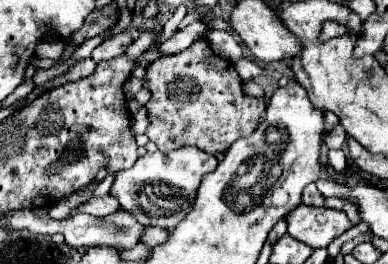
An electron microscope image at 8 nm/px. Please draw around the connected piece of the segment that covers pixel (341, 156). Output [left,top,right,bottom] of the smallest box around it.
[328,150,348,172]

